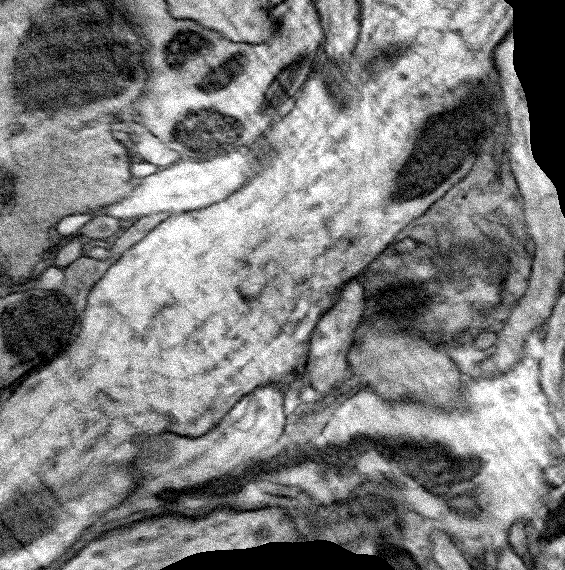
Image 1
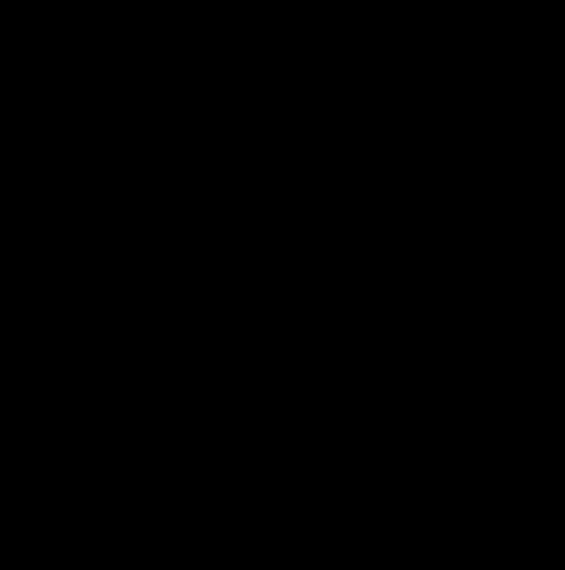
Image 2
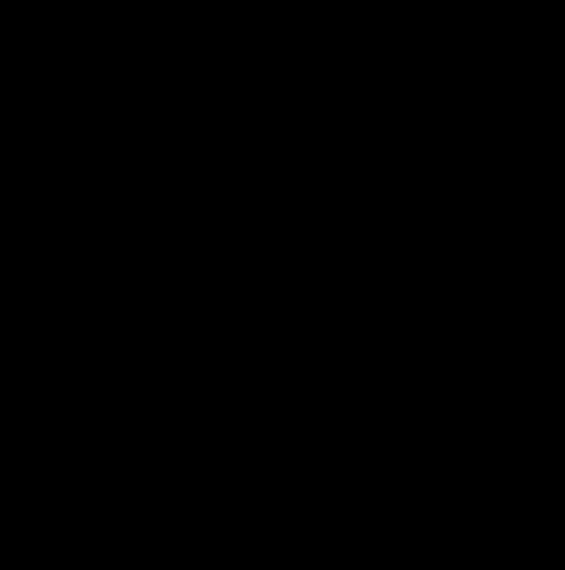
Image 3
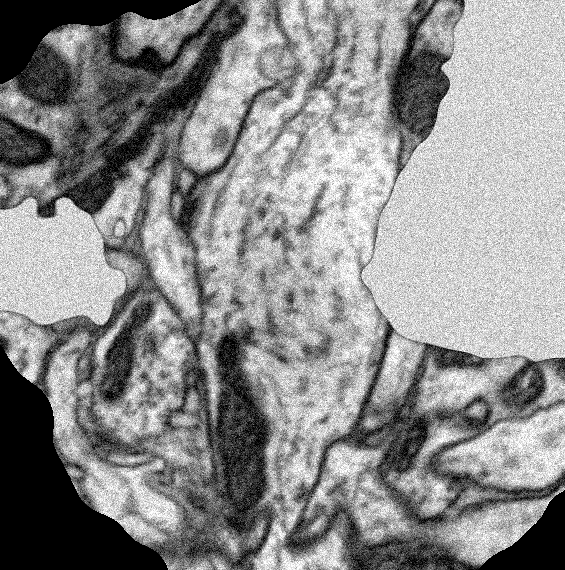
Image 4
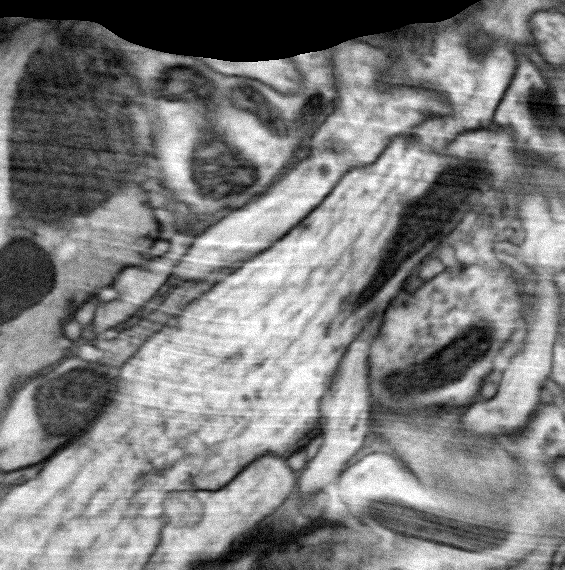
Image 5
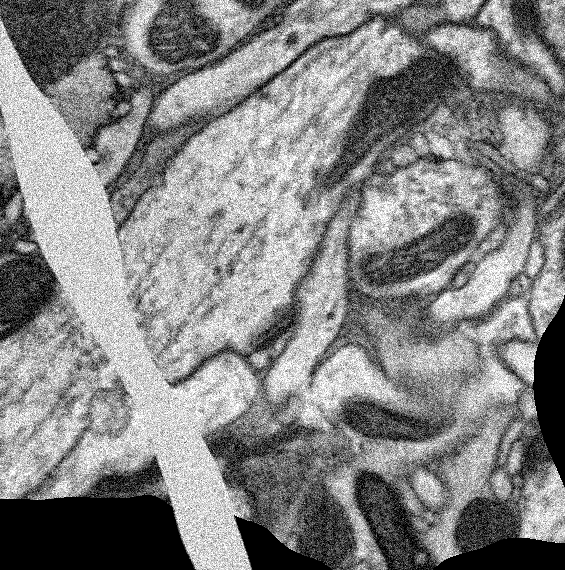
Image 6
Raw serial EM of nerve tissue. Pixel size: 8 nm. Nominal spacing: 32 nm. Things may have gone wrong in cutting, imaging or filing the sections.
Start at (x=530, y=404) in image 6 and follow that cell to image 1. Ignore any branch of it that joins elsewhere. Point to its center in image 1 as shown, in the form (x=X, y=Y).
(x=556, y=476)

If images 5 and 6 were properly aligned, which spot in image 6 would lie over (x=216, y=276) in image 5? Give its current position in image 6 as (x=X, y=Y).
(x=184, y=132)

